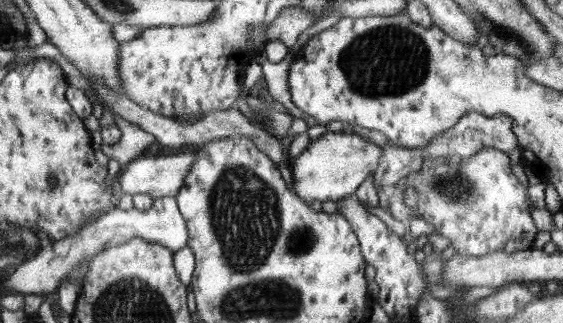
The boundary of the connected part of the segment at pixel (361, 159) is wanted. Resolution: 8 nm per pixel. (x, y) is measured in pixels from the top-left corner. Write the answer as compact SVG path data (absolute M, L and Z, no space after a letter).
M327 131L317 140L310 141L310 146L299 156L290 159L296 195L312 202L320 200L336 201L353 195L362 186L363 181L370 178L378 170L383 148L380 145L364 140L355 133L332 133Z

